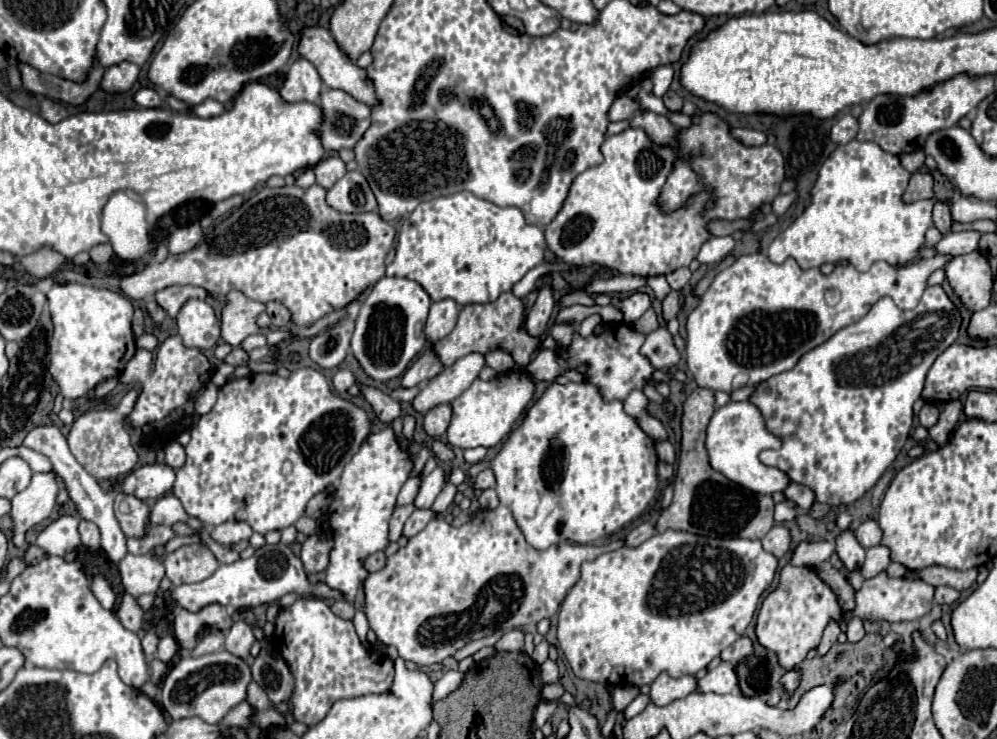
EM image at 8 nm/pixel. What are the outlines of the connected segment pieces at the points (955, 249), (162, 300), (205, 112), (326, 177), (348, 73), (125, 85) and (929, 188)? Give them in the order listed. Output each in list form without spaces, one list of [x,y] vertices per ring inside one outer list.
[[[975,230],[949,232],[937,242],[935,250],[937,250],[937,254],[959,256],[959,254],[967,254],[967,252],[977,250],[977,242],[979,242],[979,232],[975,232]]]
[[[169,286],[169,288],[161,290],[159,294],[155,294],[155,300],[159,302],[159,306],[163,306],[167,310],[167,314],[171,318],[175,318],[187,300],[191,300],[191,298],[205,300],[207,296],[209,296],[209,292],[199,286]]]
[[[209,98],[207,102],[195,106],[195,114],[201,116],[201,118],[213,118],[213,116],[219,116],[223,112],[223,108],[225,108],[223,104],[219,104],[219,102],[215,102],[215,100]]]
[[[327,156],[313,170],[317,174],[317,184],[323,188],[331,188],[339,178],[343,178],[345,162],[339,156]]]
[[[313,26],[303,28],[303,30],[301,30],[301,40],[299,40],[297,52],[317,68],[317,72],[319,72],[319,76],[321,76],[321,80],[323,80],[325,86],[345,90],[345,92],[351,94],[355,100],[365,102],[367,106],[373,106],[373,104],[375,104],[375,92],[373,92],[371,82],[369,82],[367,76],[365,76],[365,70],[357,68],[357,66],[339,50],[339,46],[337,46],[337,42],[333,40],[333,36],[331,36],[329,30],[319,28],[319,26],[315,26],[315,28],[313,28]]]
[[[121,62],[121,64],[115,64],[105,70],[101,88],[109,94],[123,94],[123,92],[131,90],[137,76],[139,76],[139,68],[133,62]]]
[[[916,171],[912,174],[907,190],[903,194],[903,202],[911,204],[915,200],[929,200],[934,197],[934,180],[929,172]]]

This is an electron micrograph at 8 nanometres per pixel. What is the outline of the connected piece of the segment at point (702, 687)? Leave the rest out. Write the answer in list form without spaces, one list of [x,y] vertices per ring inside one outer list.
[[[721,662],[719,666],[707,670],[707,674],[697,682],[697,692],[699,694],[707,694],[707,692],[715,692],[715,694],[739,692],[735,668],[731,664]]]

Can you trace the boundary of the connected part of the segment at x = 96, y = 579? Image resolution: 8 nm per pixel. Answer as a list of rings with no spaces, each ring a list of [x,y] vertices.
[[[94,576],[90,586],[92,592],[95,592],[97,600],[101,602],[101,606],[106,610],[113,610],[116,602],[116,595],[107,580],[102,576]]]

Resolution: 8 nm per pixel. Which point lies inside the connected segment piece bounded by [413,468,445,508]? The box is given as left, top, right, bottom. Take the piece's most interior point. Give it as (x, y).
(431, 486)

